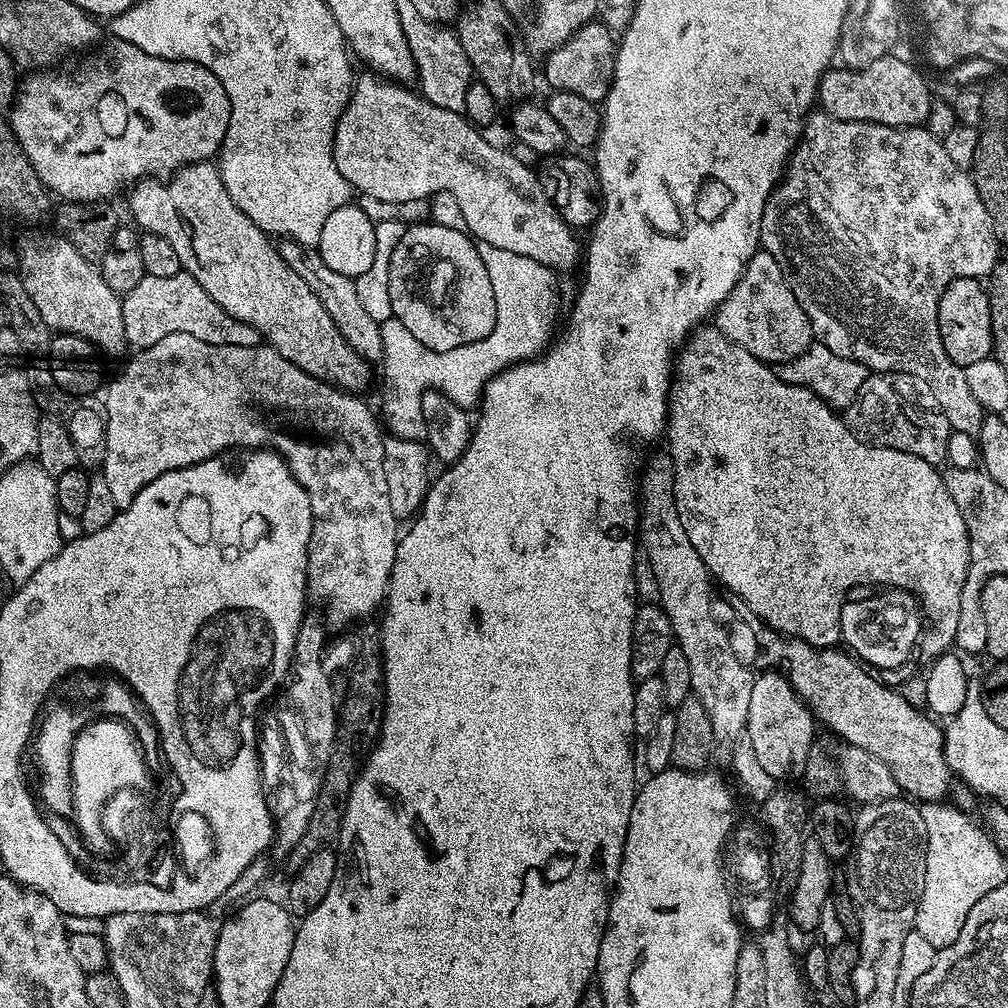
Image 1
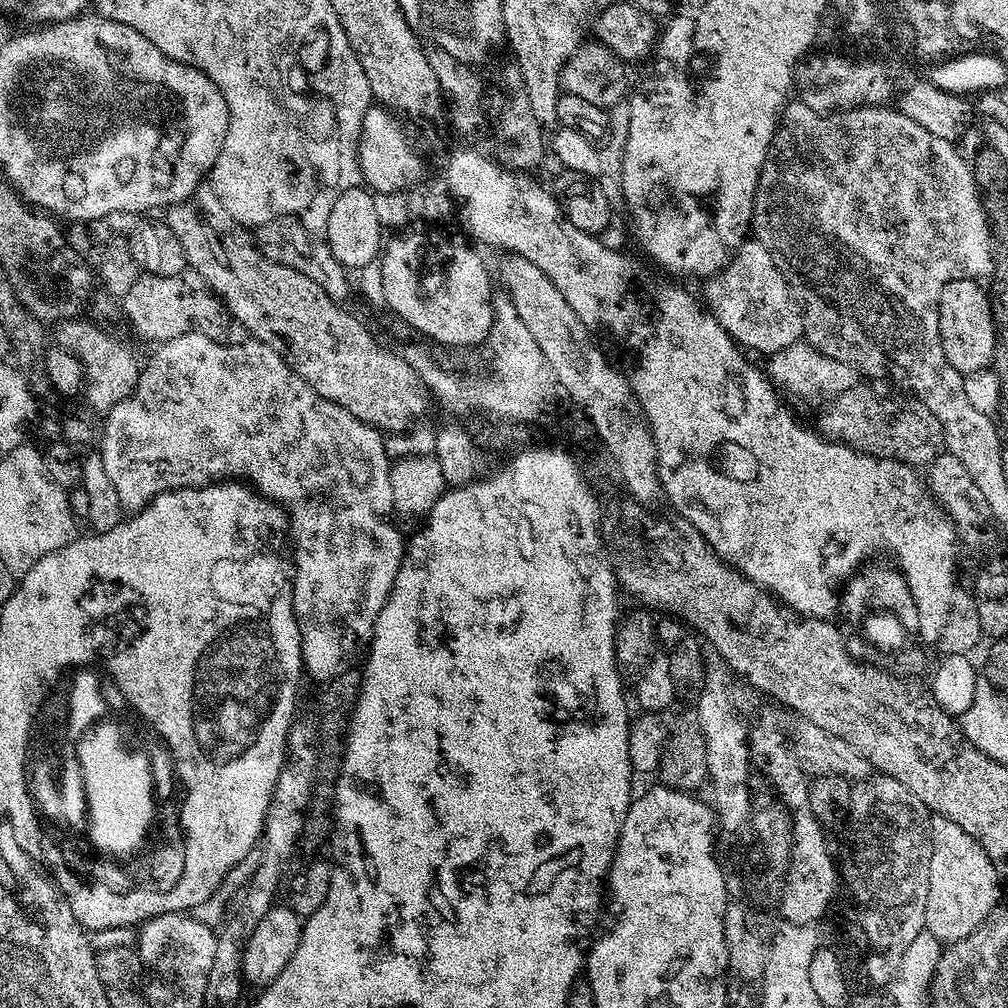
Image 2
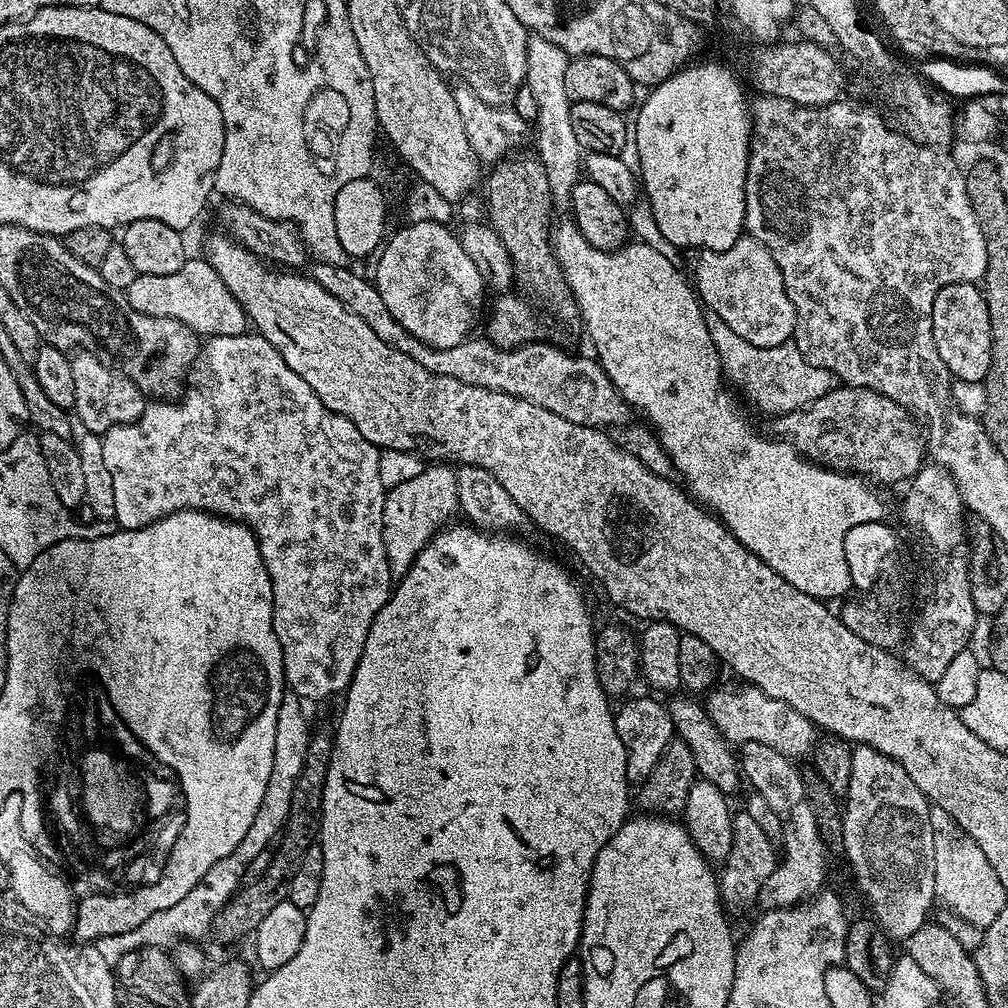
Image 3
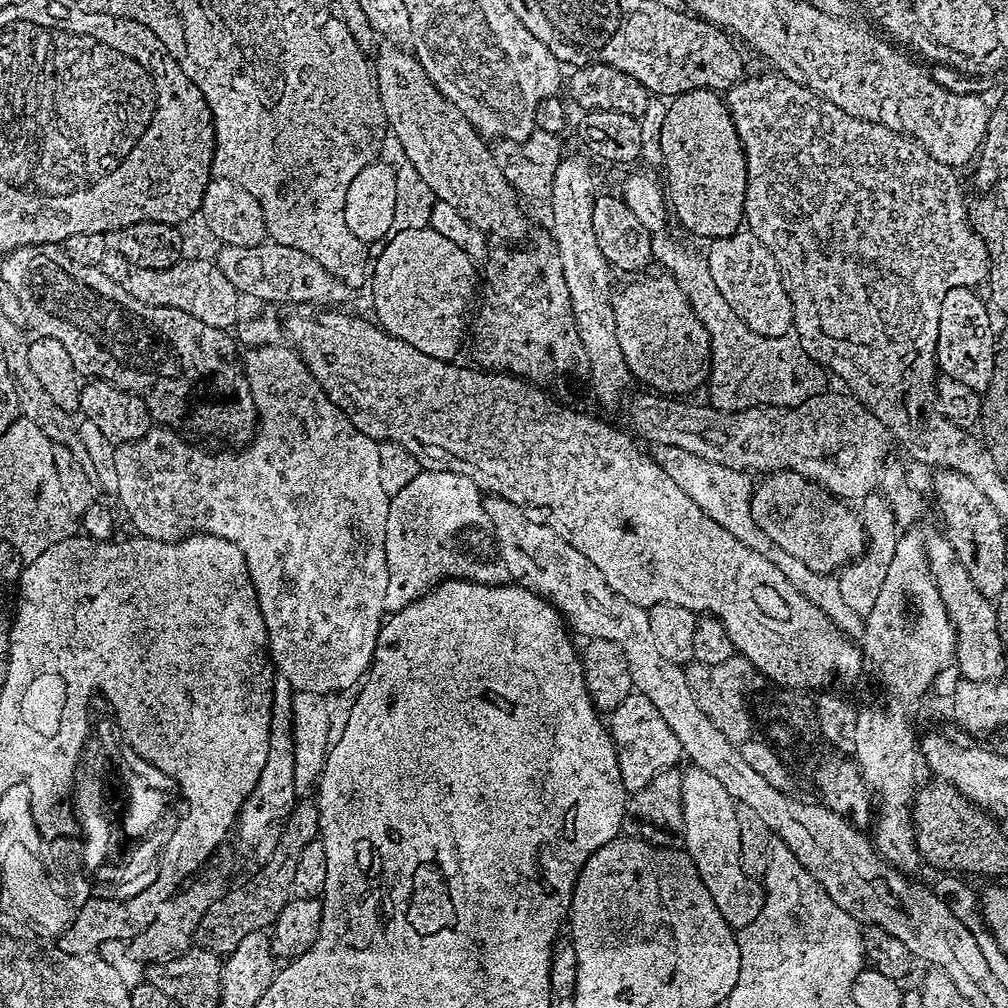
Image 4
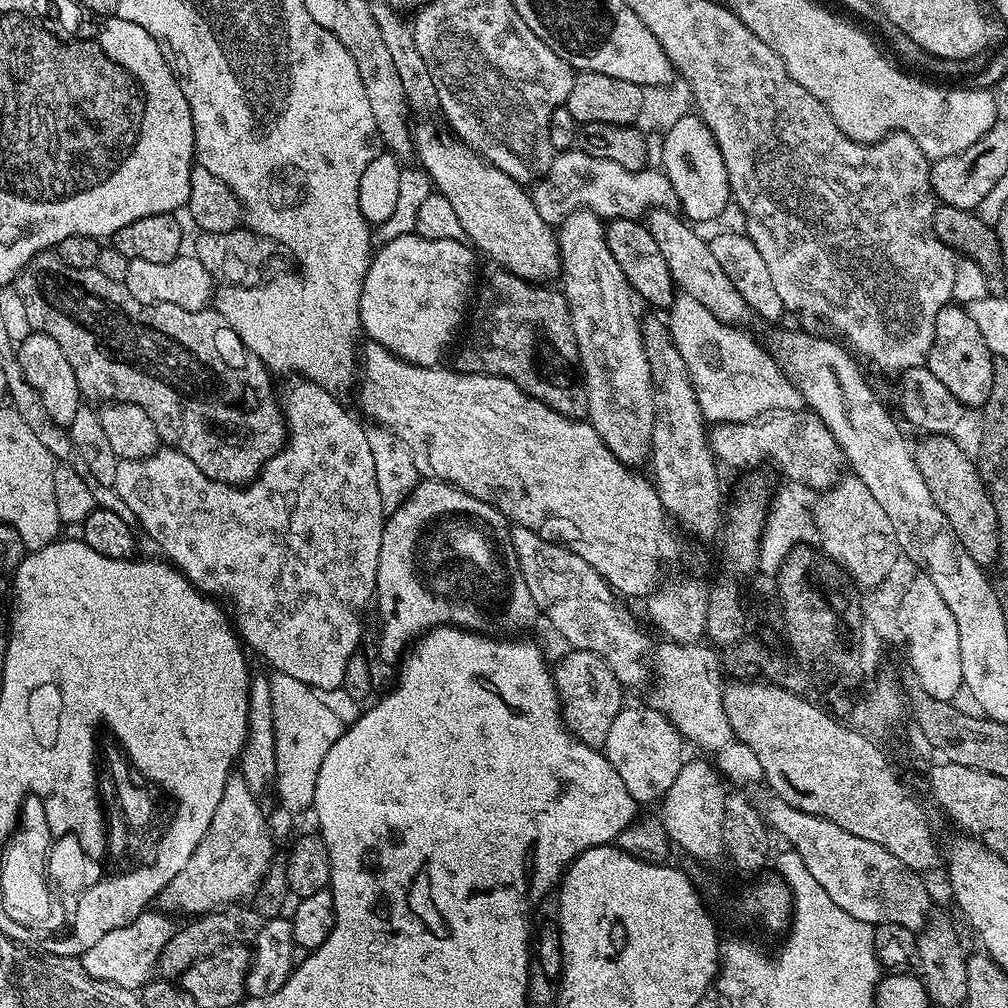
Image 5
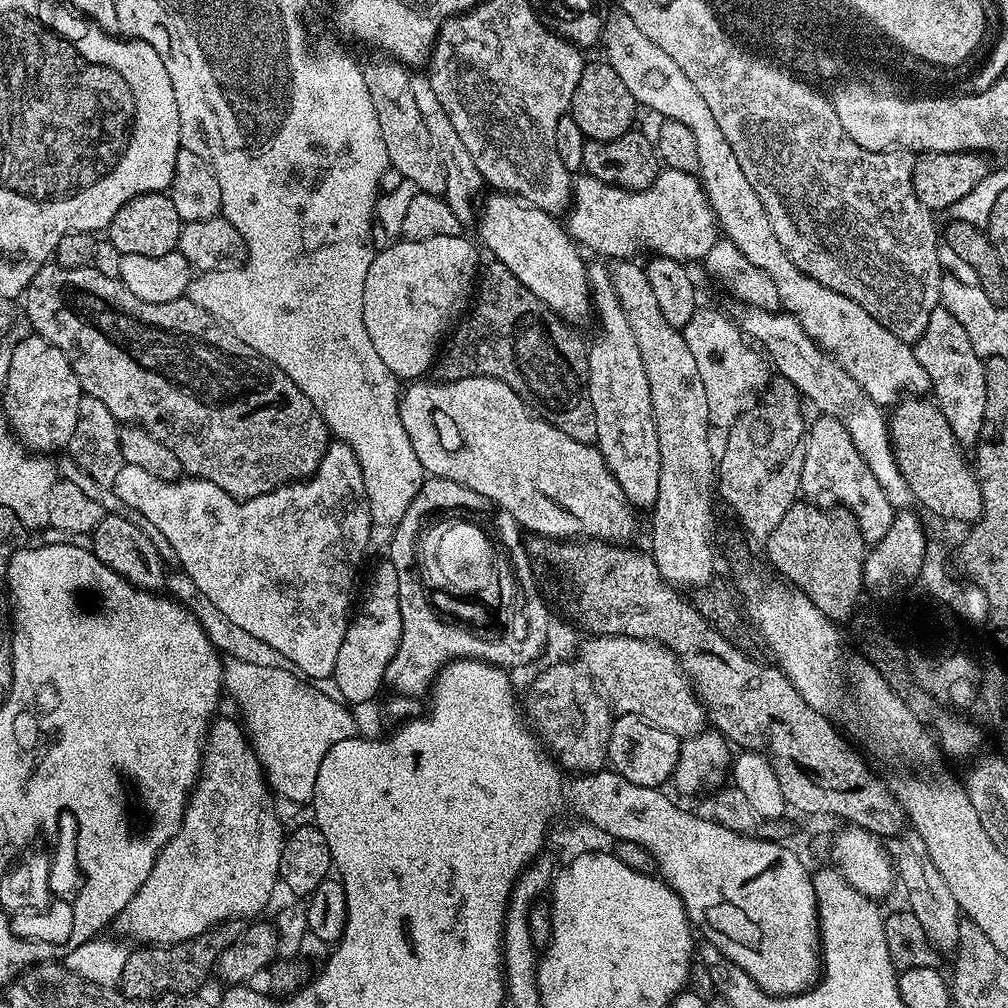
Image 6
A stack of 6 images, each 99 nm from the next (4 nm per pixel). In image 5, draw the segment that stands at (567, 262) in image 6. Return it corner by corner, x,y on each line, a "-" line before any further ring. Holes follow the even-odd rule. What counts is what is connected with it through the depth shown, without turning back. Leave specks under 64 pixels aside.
447,134
439,140
432,136
419,141
418,156
422,168
428,173
435,191
445,196
462,222
468,240
481,248
499,267
508,269
529,282
548,282
551,276
561,275
560,250
557,233
538,214
525,185
519,184
510,174
502,174
493,164
487,163
473,148
455,135

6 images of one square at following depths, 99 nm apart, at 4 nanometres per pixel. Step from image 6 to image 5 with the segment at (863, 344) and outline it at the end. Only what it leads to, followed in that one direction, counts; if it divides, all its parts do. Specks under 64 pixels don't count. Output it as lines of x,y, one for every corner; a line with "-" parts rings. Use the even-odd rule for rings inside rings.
927,366
909,368
903,373
904,381
900,384
900,412
899,415
909,420
916,428
921,428
921,433
935,436
951,436
958,442
958,450
973,458
979,457
982,446
983,415
977,409
968,408
938,378
934,378
932,371

